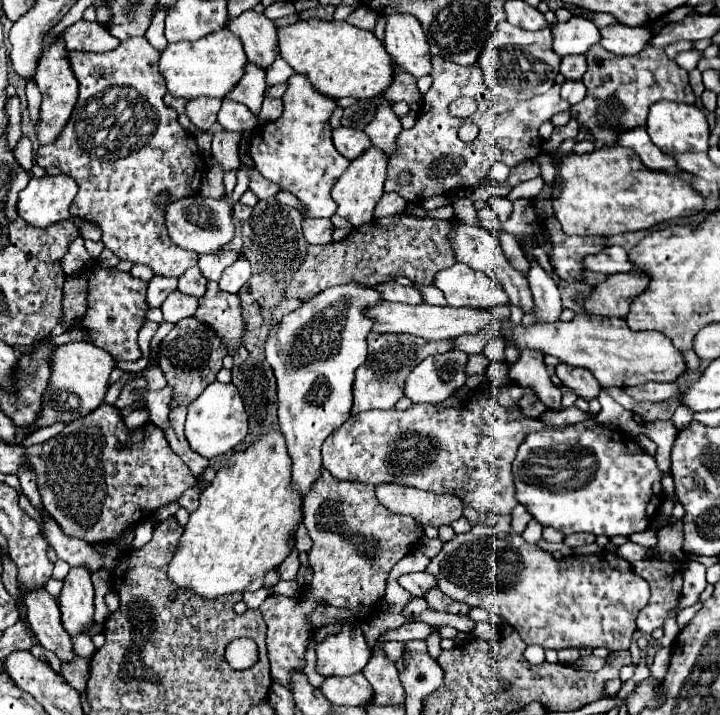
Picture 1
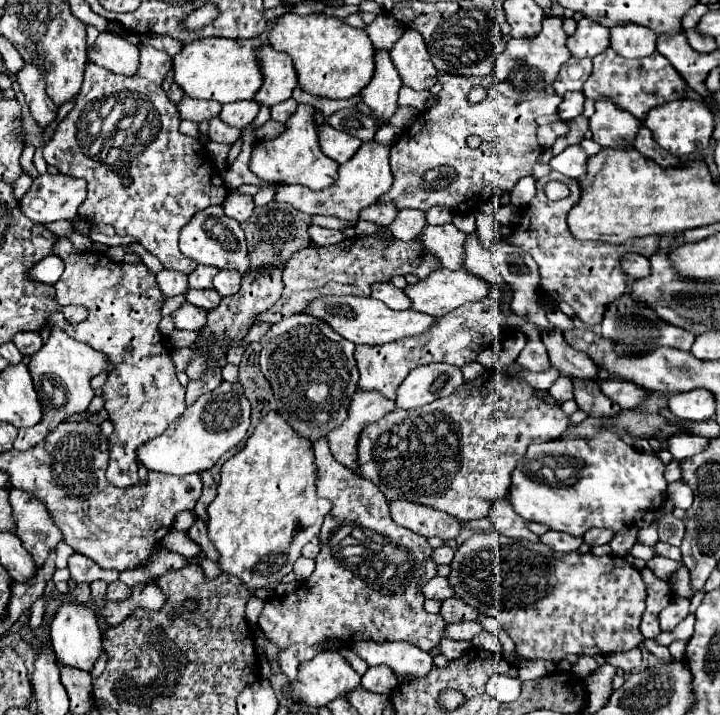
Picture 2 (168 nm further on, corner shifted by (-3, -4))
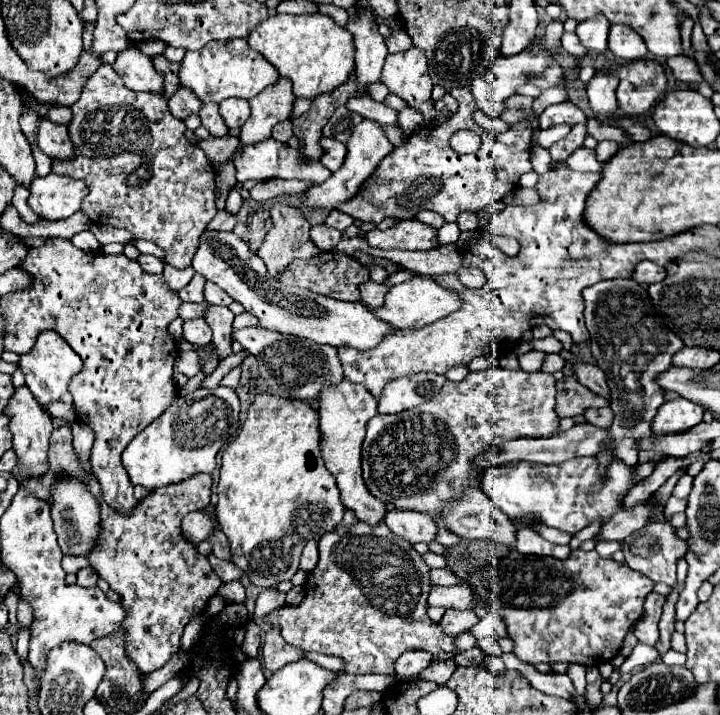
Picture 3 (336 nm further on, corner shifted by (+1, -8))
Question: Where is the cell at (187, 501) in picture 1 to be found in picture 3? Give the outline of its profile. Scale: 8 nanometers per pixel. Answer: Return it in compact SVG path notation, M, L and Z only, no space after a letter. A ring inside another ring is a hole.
M209 555L209 563L213 567L213 571L223 579L223 581L233 581L233 579L241 579L243 571L239 571L239 567L233 567L231 561L223 561L217 559L215 555Z

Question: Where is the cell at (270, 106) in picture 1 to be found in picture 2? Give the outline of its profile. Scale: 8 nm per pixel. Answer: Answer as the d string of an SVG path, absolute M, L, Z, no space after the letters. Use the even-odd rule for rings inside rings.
M295 99L281 101L281 103L277 103L277 105L271 107L271 119L279 121L279 123L285 123L295 109L297 109L297 101Z

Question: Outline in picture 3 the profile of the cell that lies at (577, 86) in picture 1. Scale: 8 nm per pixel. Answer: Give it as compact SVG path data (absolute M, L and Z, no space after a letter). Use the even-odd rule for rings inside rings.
M565 101L565 103L557 103L557 105L551 105L543 111L543 115L539 117L539 127L541 129L549 129L551 125L557 125L557 123L585 123L585 113L575 107L571 101Z

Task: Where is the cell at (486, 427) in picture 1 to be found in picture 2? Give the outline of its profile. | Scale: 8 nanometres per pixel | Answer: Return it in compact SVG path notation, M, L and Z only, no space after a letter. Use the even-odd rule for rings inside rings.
M487 369L475 381L461 385L453 395L419 409L397 409L369 423L357 439L357 471L373 481L389 499L405 499L457 515L461 521L487 517L495 501L509 501L511 471L527 451L527 445L557 439L569 427L569 417L533 395L533 389L509 375Z

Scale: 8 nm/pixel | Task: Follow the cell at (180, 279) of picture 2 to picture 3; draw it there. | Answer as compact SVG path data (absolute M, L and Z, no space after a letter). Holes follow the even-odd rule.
M165 263L165 271L163 271L163 277L167 281L167 285L173 289L173 291L181 291L191 279L193 279L195 271L193 267L185 267L185 269L177 269L177 267L171 267L169 263Z

